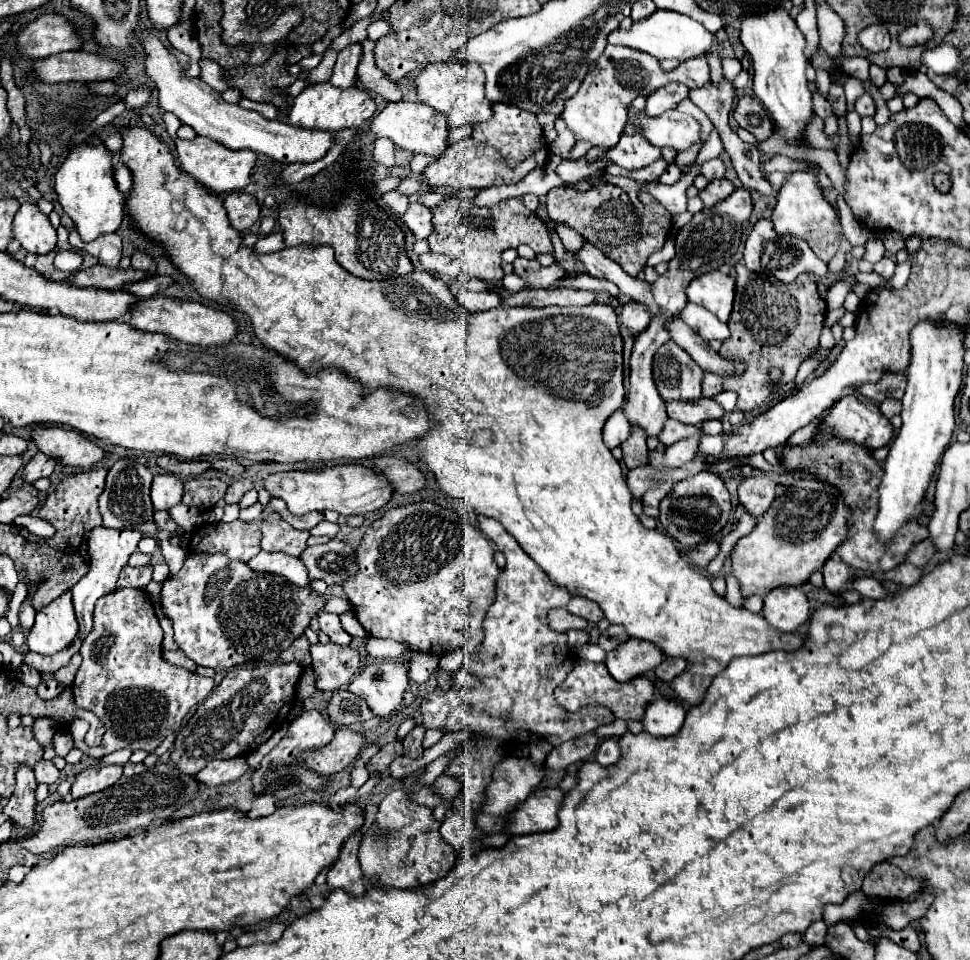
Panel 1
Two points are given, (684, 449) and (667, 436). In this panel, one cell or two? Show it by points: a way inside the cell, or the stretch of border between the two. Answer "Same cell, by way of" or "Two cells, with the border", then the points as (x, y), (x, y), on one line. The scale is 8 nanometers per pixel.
Two cells, with the border (666, 447), (672, 446), (673, 444), (675, 444), (675, 442), (678, 442), (679, 440), (690, 438), (694, 435), (700, 435), (701, 432)

